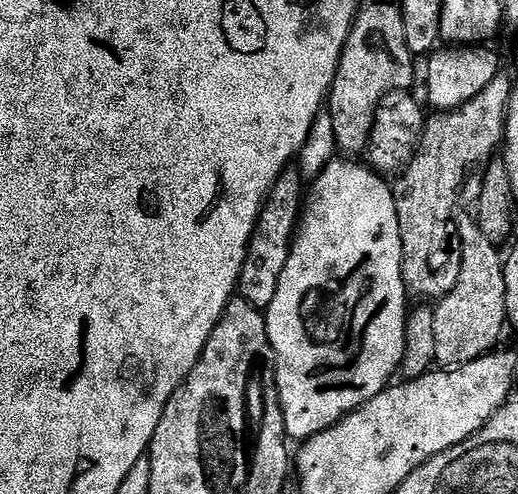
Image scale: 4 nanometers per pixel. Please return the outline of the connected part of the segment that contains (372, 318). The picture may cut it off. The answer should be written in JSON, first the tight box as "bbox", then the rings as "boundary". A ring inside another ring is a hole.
{"bbox":[264,156,407,440],"boundary":[[[338,156],[327,164],[327,168],[323,168],[323,172],[318,178],[312,179],[310,186],[313,187],[310,190],[308,187],[303,198],[303,209],[299,215],[293,247],[287,256],[283,276],[279,276],[279,288],[275,291],[275,300],[271,300],[268,310],[264,311],[267,336],[273,349],[273,357],[277,359],[277,391],[285,417],[285,432],[290,439],[297,438],[296,440],[310,438],[327,428],[331,428],[346,414],[359,409],[363,404],[367,404],[367,400],[379,396],[379,392],[383,392],[386,386],[394,381],[403,360],[407,317],[407,307],[405,308],[407,291],[401,271],[403,240],[399,236],[399,216],[395,212],[395,196],[392,185],[364,161]]]}

